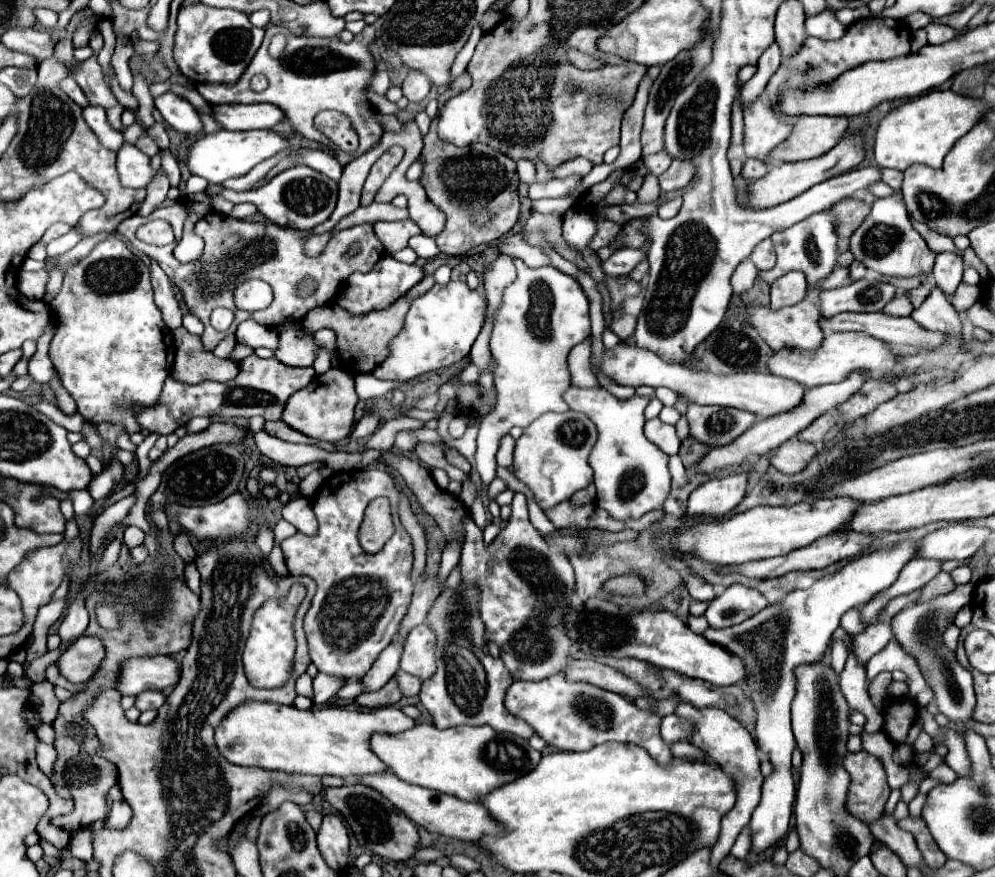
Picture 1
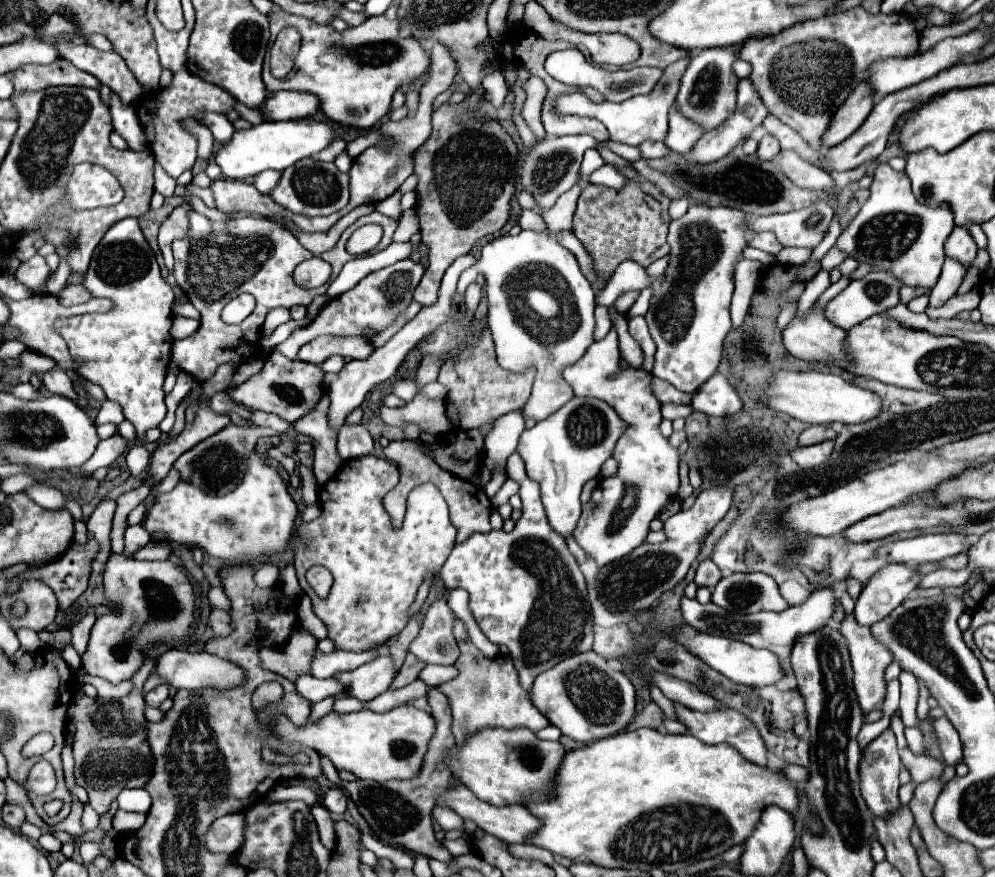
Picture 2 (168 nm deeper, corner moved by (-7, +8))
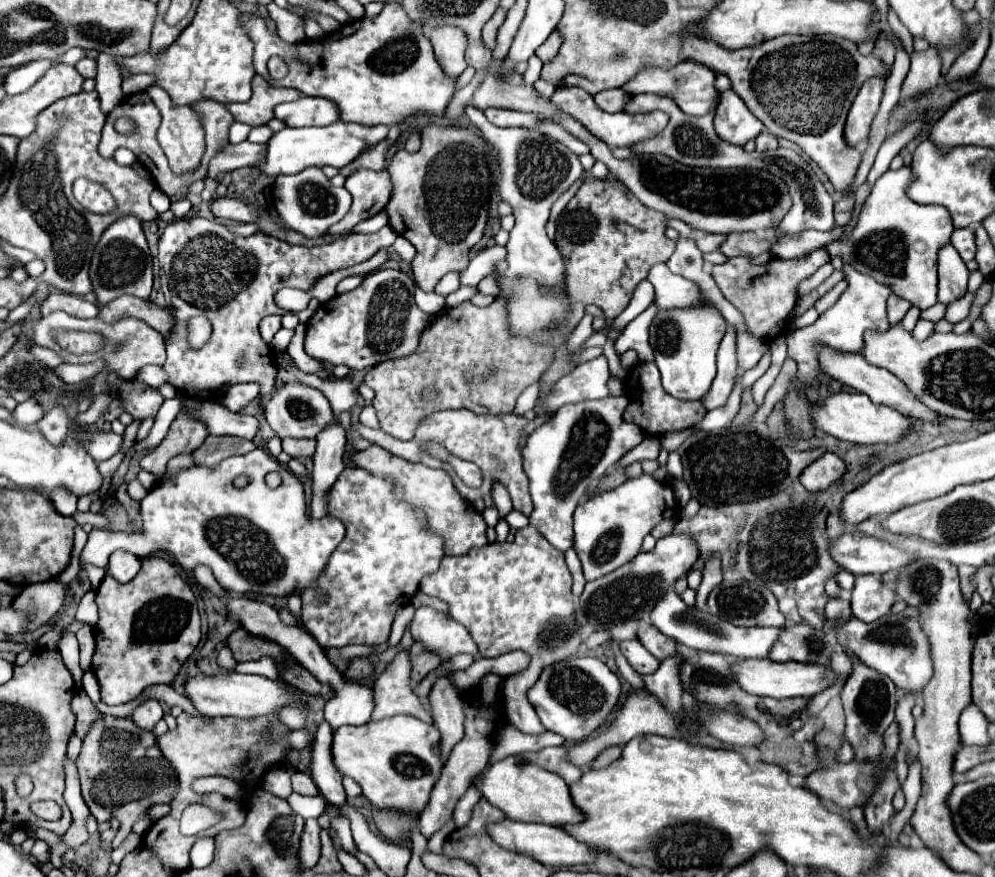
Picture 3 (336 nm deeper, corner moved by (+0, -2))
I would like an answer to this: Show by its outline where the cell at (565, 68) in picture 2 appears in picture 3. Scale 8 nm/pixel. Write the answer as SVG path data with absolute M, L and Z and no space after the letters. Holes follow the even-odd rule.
M606 89L596 93L596 105L608 113L622 111L626 105L626 99L628 99L628 93L622 89Z

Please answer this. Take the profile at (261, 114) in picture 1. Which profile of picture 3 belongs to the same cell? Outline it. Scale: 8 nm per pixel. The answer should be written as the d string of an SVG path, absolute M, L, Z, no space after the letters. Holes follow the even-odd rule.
M300 97L298 101L282 103L274 109L274 115L290 127L324 127L340 119L340 113L330 99L318 97Z

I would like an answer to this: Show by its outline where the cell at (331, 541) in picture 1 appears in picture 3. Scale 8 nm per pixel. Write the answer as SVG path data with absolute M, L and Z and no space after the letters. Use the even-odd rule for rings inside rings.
M346 467L340 473L336 485L328 495L328 513L344 523L346 537L330 555L330 561L322 573L322 581L318 581L320 593L314 595L314 591L310 589L304 591L302 625L324 649L344 647L352 643L386 643L396 611L402 605L410 603L410 599L418 591L420 579L438 569L440 559L444 557L442 539L434 537L426 529L424 515L420 511L414 511L412 507L408 507L408 503L402 503L394 497L394 487L386 479L380 479L360 467Z

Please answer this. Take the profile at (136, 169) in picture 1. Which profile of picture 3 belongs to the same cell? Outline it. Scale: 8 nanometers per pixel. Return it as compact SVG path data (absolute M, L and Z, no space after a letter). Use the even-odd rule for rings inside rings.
M98 55L98 75L96 75L96 91L100 95L102 111L108 115L114 107L118 107L124 99L124 93L120 89L122 77L114 55Z

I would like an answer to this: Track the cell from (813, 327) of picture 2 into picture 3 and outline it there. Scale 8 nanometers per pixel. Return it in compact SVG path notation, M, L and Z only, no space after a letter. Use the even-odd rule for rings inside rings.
M820 347L818 353L820 353L820 363L822 363L822 371L824 373L828 373L830 377L834 377L834 379L850 385L852 389L858 389L860 393L868 395L874 403L888 405L888 407L900 411L902 415L912 417L912 419L928 419L928 423L940 423L942 415L938 415L936 411L924 407L924 403L918 403L916 395L912 395L908 391L908 387L904 387L904 383L896 375L892 375L890 371L880 369L876 365L870 365L862 355L850 355L850 353L848 355L842 355L838 351L824 349L824 347Z

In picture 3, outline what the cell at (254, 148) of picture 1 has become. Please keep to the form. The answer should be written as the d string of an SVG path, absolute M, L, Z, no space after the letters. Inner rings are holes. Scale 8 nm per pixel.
M336 121L326 127L304 127L304 129L292 129L284 127L278 131L270 141L268 141L268 155L266 161L258 165L260 173L266 173L270 177L278 175L290 175L290 173L300 173L306 167L322 167L322 165L332 165L332 167L344 167L352 163L360 153L366 149L378 145L384 141L388 135L386 125L374 125L374 127L364 127L358 123L344 123Z

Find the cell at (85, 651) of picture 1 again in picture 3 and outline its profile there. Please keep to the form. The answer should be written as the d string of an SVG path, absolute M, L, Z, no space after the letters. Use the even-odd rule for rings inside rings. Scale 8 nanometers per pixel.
M144 557L140 573L130 583L118 583L110 575L106 575L96 591L96 605L100 609L100 621L94 627L98 631L92 669L98 677L102 701L106 705L128 703L152 685L170 685L178 675L182 663L194 653L200 643L200 615L196 597L190 585L178 575L176 567L162 557Z

